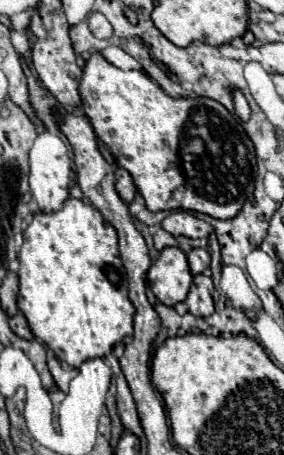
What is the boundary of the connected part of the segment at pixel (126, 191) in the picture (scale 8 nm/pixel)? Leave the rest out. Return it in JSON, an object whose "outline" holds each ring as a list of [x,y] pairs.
{"outline":[[[116,169],[116,189],[118,189],[118,193],[120,193],[120,197],[126,201],[126,203],[130,203],[132,199],[134,199],[134,195],[136,195],[136,185],[134,185],[134,181],[132,181],[132,177],[130,177],[130,173],[126,171],[126,169]]]}

